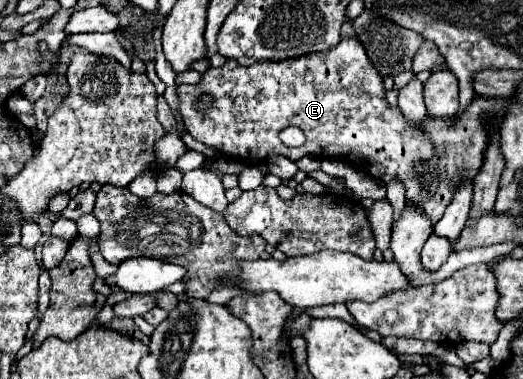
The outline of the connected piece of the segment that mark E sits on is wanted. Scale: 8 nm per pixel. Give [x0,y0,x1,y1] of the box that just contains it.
[177,37,505,223]

